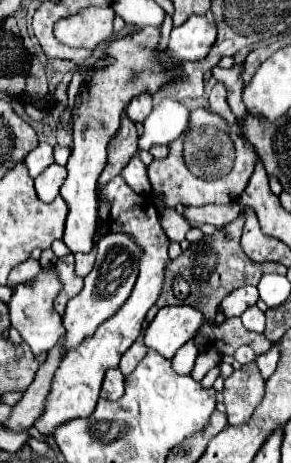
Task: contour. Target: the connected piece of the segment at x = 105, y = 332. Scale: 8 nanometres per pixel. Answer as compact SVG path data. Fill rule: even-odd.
M117 175L107 187L101 187L101 193L105 199L111 203L111 217L109 217L109 231L111 233L127 233L135 239L135 243L141 247L141 259L139 259L139 277L133 287L131 297L127 303L119 309L119 315L113 315L107 319L107 323L99 325L99 331L91 339L87 339L81 347L75 351L67 353L61 359L59 369L55 371L51 391L47 395L47 405L43 413L35 419L35 429L47 439L53 435L53 431L79 417L89 417L91 411L95 411L95 405L99 401L99 391L101 383L105 377L107 369L117 369L121 355L135 343L135 339L141 335L141 325L145 319L145 313L153 307L153 303L159 297L159 291L163 287L163 275L165 275L165 265L169 261L167 247L169 239L163 233L159 225L159 213L151 197L135 193L121 175Z

